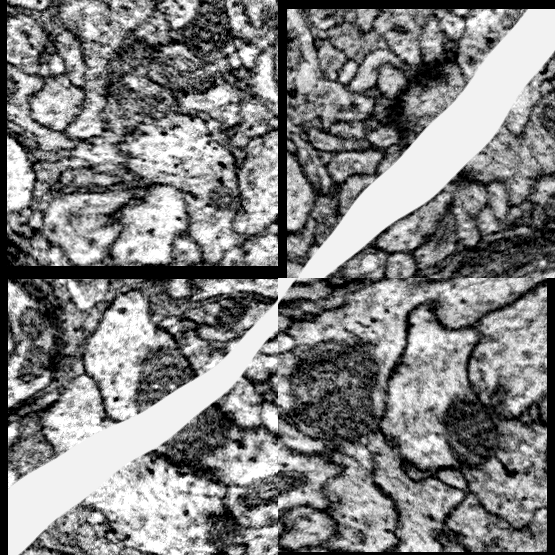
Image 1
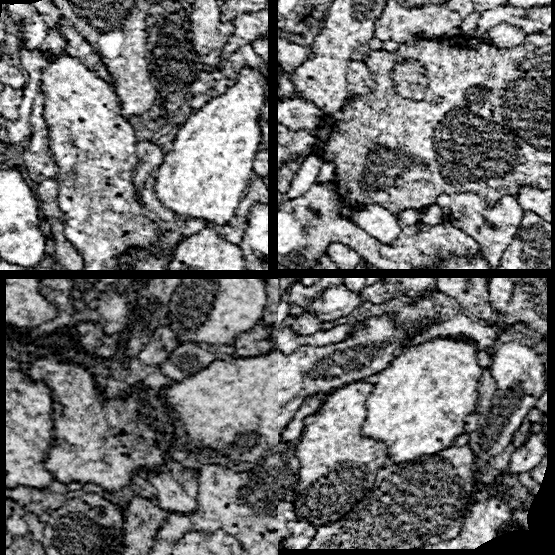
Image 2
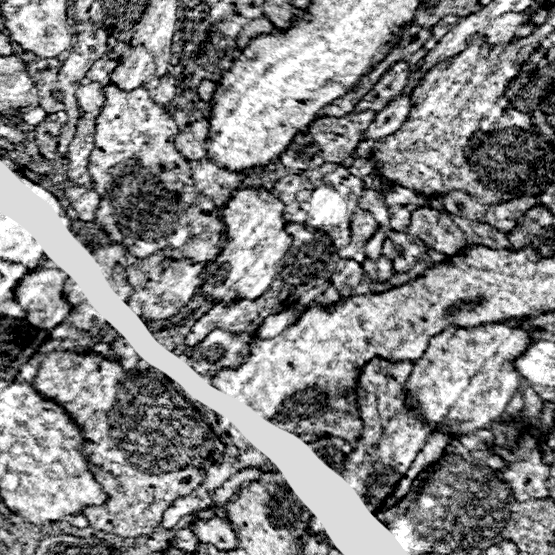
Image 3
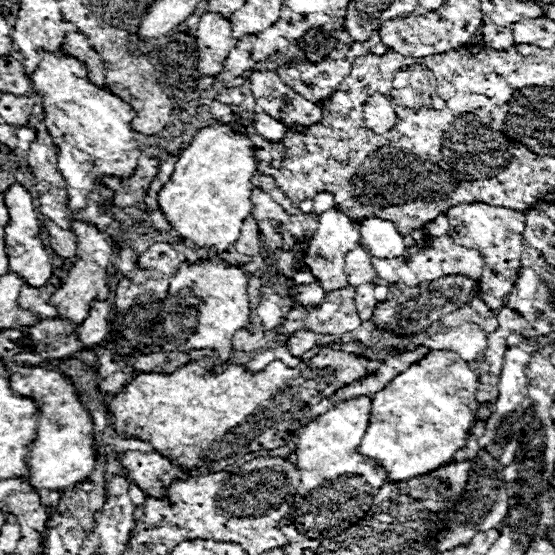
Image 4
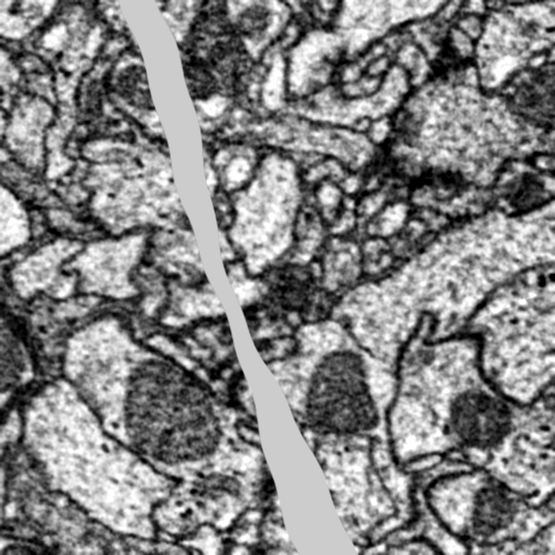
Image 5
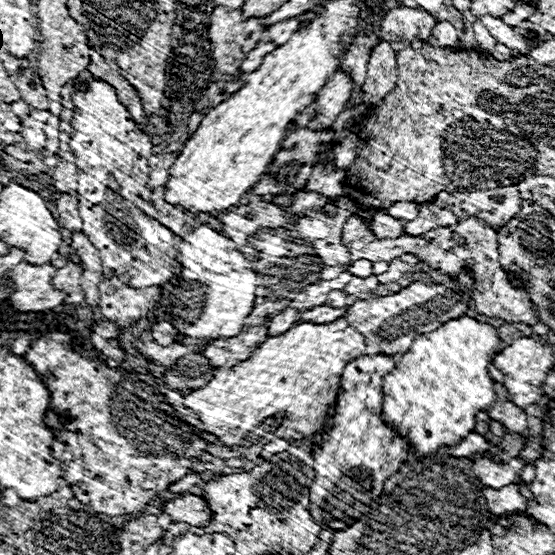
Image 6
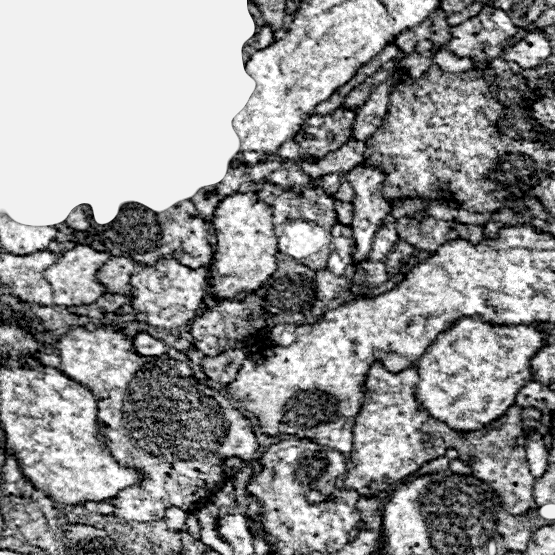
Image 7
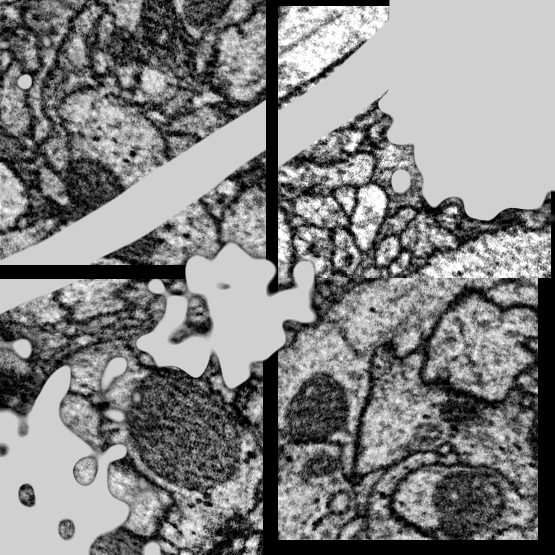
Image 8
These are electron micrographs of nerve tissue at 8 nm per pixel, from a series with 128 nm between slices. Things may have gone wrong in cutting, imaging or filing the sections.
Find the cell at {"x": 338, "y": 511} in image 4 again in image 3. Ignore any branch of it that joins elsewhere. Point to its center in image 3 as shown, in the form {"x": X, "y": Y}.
{"x": 395, "y": 446}

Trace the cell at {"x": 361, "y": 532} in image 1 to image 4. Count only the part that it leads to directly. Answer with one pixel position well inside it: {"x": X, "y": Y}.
{"x": 244, "y": 508}

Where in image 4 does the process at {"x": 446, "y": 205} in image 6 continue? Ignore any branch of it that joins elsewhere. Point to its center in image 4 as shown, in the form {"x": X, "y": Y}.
{"x": 497, "y": 233}

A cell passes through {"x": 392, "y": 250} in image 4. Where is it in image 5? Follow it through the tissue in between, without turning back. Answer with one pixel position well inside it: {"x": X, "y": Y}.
{"x": 391, "y": 222}

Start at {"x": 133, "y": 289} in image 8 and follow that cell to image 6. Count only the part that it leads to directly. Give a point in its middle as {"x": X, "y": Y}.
{"x": 68, "y": 279}

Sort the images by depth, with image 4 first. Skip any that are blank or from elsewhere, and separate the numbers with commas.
4, 2, 6, 3, 7, 8, 5, 1

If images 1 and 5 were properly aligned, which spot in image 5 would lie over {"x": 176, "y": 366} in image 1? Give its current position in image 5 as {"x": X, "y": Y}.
{"x": 179, "y": 384}

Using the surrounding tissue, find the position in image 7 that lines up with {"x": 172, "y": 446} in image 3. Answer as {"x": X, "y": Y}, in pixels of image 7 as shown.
{"x": 175, "y": 437}

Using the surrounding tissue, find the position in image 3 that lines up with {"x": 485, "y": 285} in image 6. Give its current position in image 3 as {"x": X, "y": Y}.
{"x": 496, "y": 297}

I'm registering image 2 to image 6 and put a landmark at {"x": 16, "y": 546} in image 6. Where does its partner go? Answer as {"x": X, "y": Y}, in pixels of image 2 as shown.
{"x": 35, "y": 544}

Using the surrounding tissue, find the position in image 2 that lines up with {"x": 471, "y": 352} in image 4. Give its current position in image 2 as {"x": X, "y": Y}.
{"x": 463, "y": 345}

